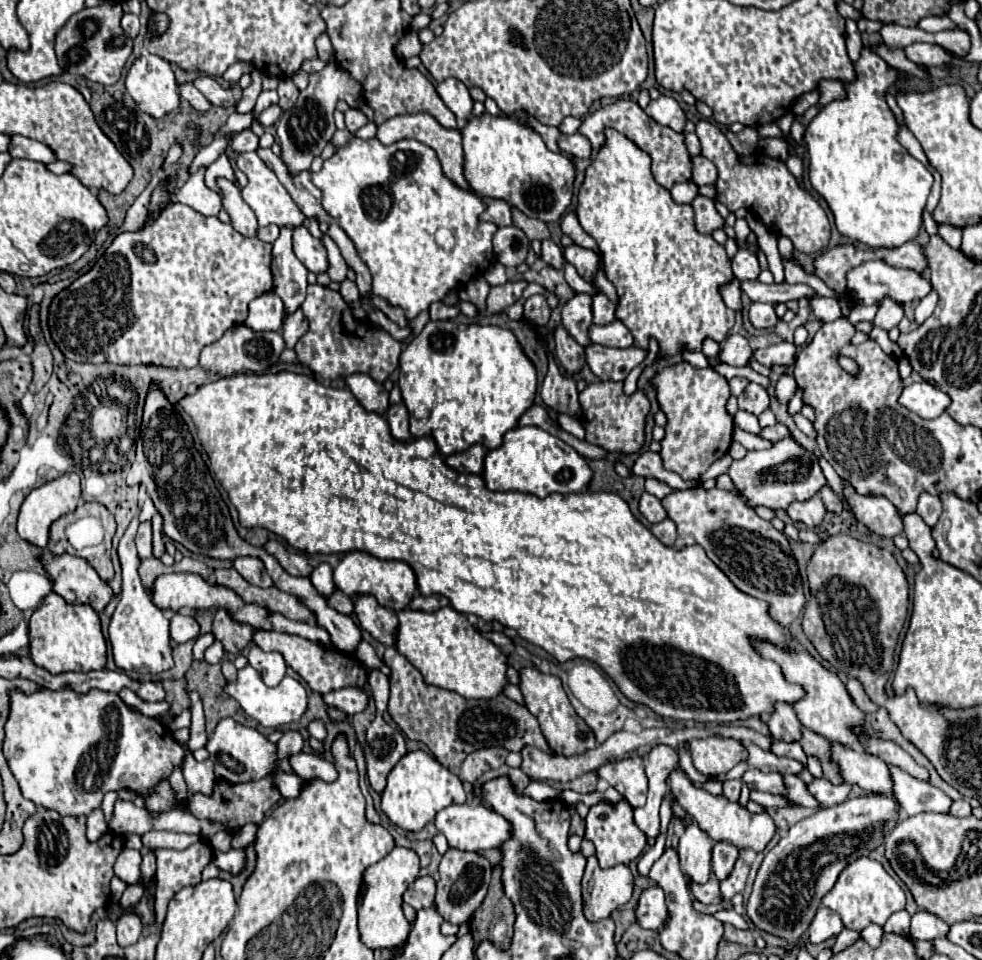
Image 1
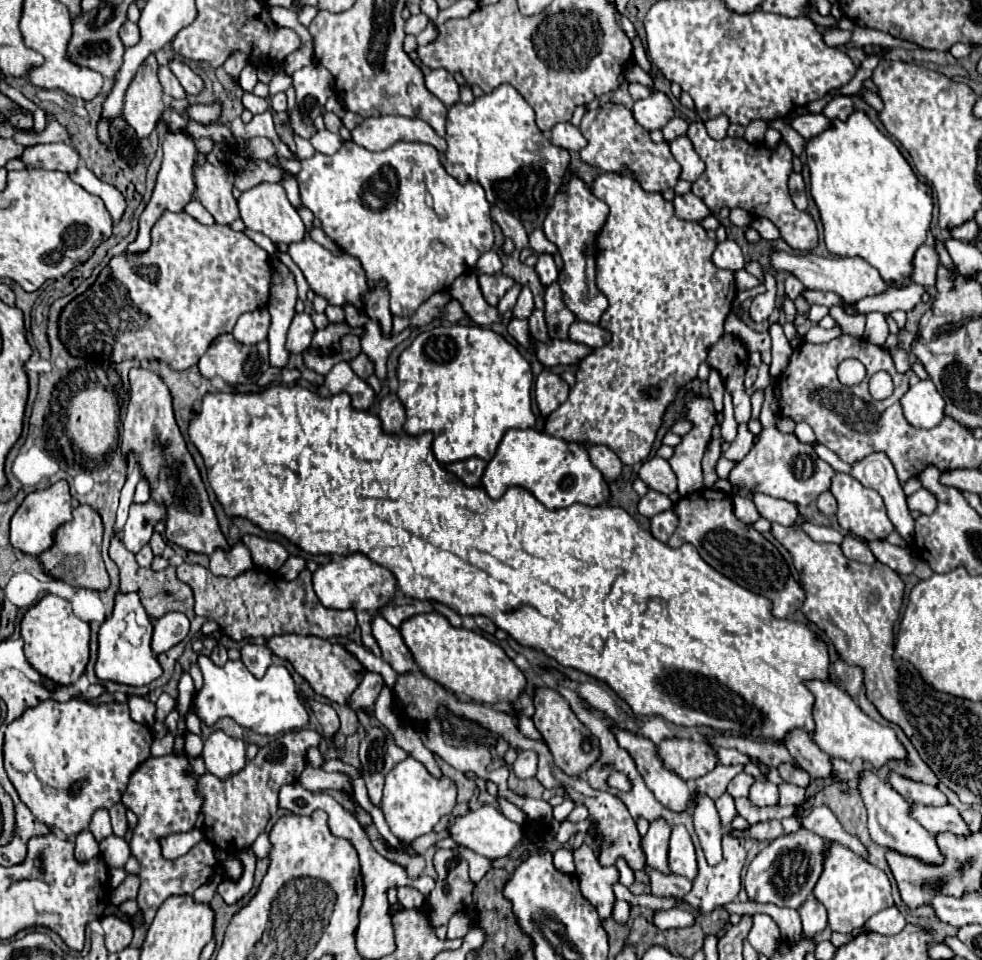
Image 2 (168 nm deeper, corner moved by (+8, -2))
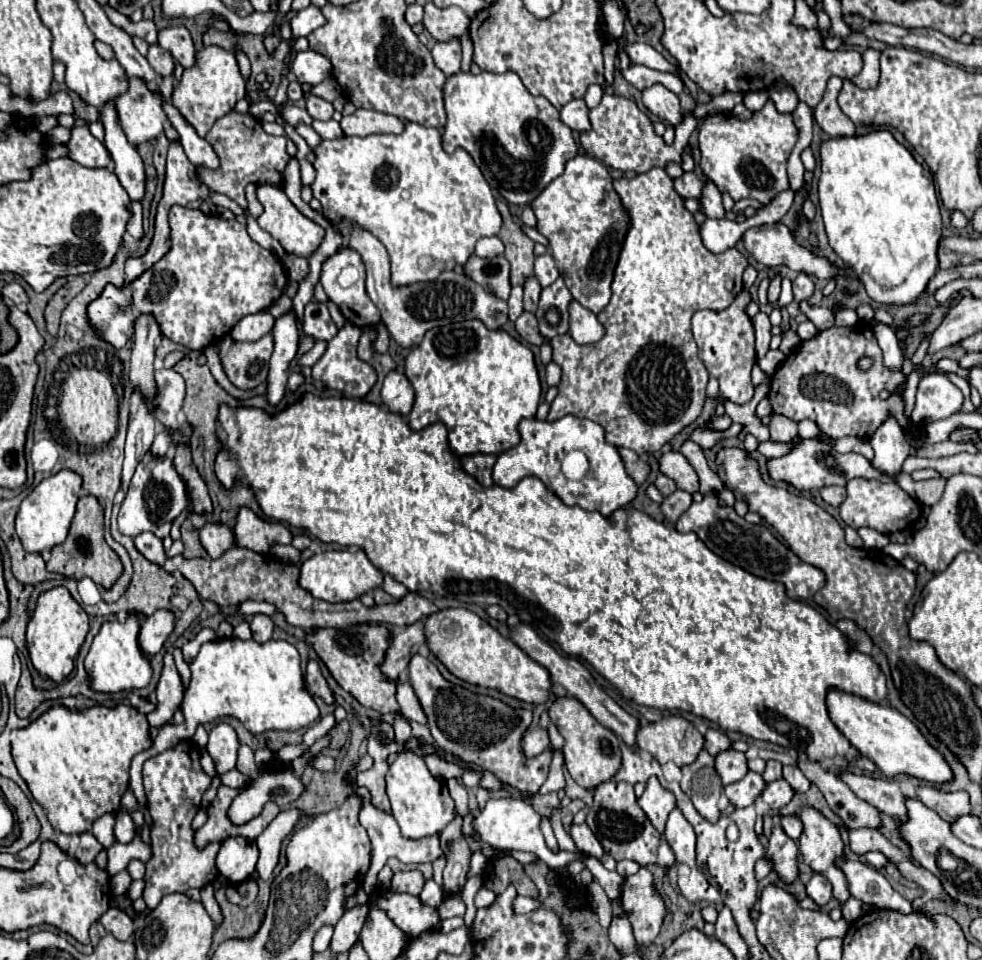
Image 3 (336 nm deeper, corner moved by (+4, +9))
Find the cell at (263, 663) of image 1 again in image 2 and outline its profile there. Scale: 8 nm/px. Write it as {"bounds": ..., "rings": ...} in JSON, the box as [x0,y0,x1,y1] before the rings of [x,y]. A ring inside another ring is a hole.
{"bounds":[240,643,272,677],"rings":[[[248,643],[240,649],[242,653],[242,661],[248,667],[248,671],[254,677],[262,677],[266,673],[266,669],[272,663],[272,651],[268,649],[268,645],[256,645],[256,643]]]}

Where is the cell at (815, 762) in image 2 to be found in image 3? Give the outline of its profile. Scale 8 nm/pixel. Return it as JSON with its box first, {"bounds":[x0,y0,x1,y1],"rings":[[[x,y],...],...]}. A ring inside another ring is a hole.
{"bounds":[838,770,906,820],"rings":[[[840,770],[838,776],[842,782],[846,782],[850,786],[850,790],[858,798],[866,800],[874,808],[886,812],[892,818],[896,818],[896,816],[900,820],[906,818],[906,806],[904,806],[906,796],[898,790],[894,780],[876,778],[872,774],[854,774],[850,770]]]}

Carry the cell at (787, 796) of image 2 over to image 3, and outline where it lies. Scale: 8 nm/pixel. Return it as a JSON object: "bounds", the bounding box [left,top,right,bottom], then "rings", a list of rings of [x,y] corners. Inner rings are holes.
{"bounds":[762,778,794,810],"rings":[[[780,778],[780,780],[776,780],[776,782],[770,782],[770,784],[766,786],[766,790],[762,792],[762,800],[764,800],[772,810],[778,810],[778,808],[786,806],[786,804],[792,800],[792,796],[794,796],[794,790],[792,790],[792,786],[790,786],[784,778]]]}

